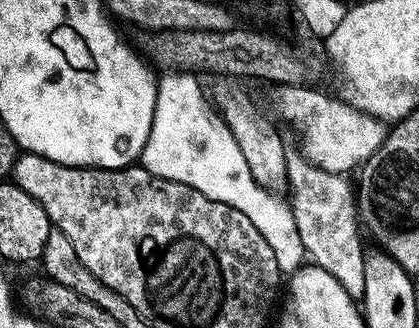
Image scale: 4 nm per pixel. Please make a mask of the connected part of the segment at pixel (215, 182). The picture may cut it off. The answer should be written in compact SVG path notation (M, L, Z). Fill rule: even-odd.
M166 71L158 77L154 118L140 158L142 168L152 175L184 183L208 195L208 199L228 203L236 211L244 211L256 231L268 239L268 247L272 247L283 274L301 269L307 260L306 248L300 243L300 231L296 231L296 219L289 204L285 200L277 201L271 190L262 188L252 177L244 151L240 151L232 131L228 131L225 121L208 100L204 85L194 77L197 76L190 71Z

